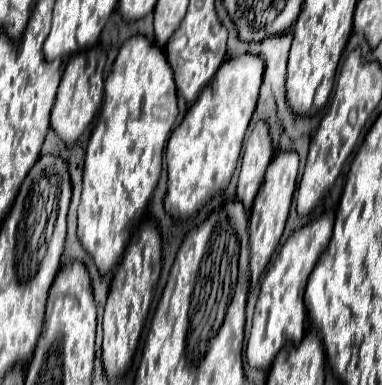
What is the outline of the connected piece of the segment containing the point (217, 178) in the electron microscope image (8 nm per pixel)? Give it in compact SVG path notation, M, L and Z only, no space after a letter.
M241 55L225 61L215 73L211 85L203 89L199 99L187 111L181 125L173 131L165 161L169 183L165 193L165 211L175 219L189 219L215 193L223 193L235 173L245 131L257 105L257 95L263 77L263 61L255 55Z

